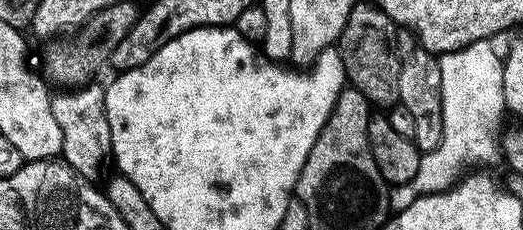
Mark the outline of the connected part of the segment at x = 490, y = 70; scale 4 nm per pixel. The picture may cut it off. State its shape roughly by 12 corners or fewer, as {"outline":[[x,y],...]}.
{"outline":[[489,41],[439,56],[442,133],[398,212],[500,157],[503,58]]}

